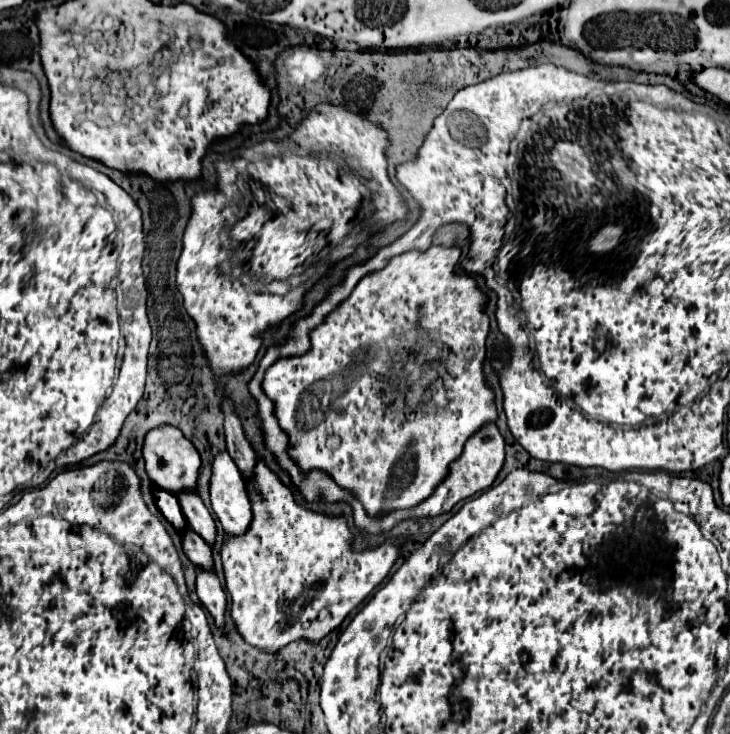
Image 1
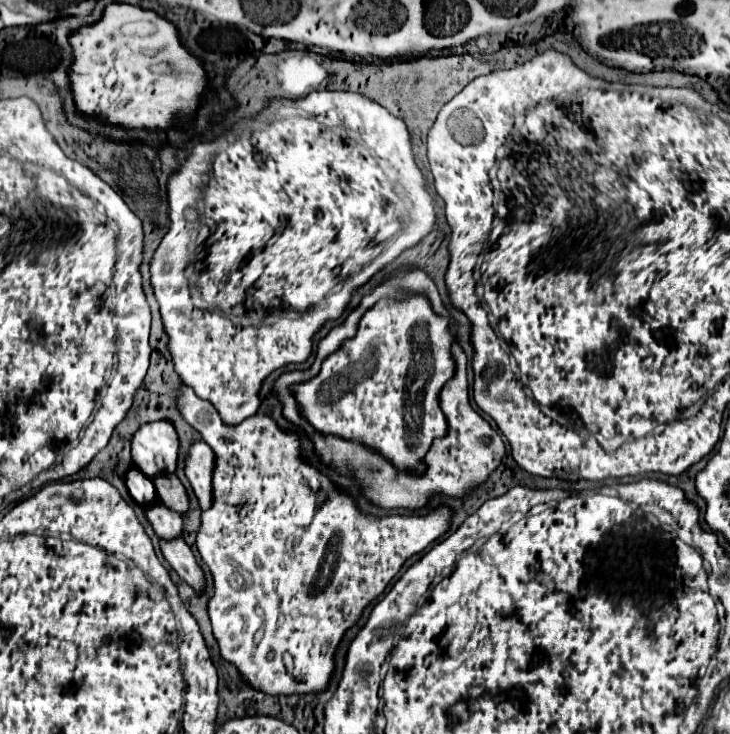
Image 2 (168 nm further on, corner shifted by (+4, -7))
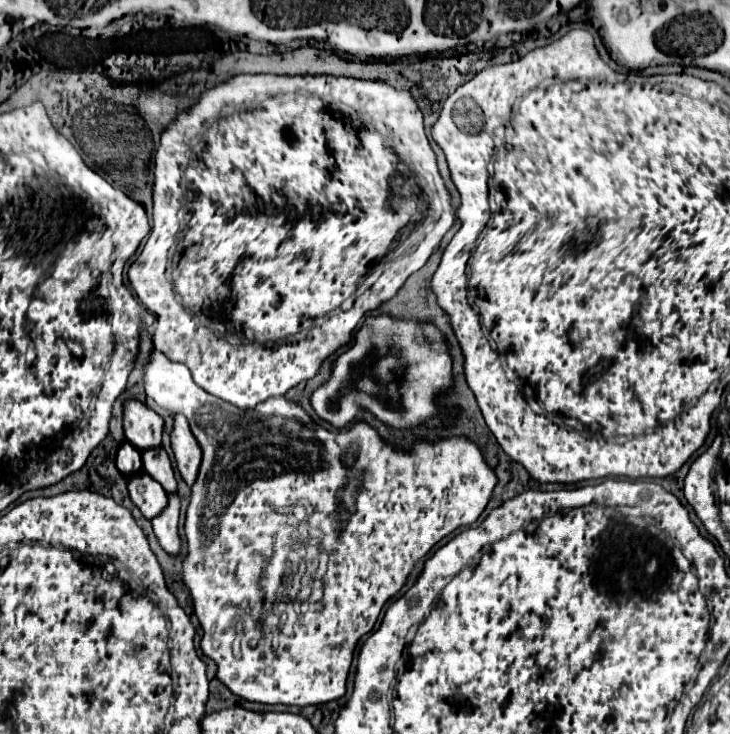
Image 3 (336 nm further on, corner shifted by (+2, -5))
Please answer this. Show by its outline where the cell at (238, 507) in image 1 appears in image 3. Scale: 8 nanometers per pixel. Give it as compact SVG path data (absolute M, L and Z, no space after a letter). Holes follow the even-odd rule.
M176 415L176 423L172 431L172 449L182 479L186 481L188 487L194 485L194 477L198 477L198 465L202 463L202 449L198 441L194 441L190 433L190 425L182 415Z

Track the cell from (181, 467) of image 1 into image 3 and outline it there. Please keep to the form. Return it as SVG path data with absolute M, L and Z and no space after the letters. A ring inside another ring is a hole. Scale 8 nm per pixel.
M126 401L124 403L124 433L126 441L132 443L138 451L156 449L162 445L162 431L164 419L148 409L140 401Z

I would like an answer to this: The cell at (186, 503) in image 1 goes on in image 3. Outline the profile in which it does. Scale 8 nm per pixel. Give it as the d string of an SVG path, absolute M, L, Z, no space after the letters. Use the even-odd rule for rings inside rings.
M162 447L144 451L142 467L146 473L150 473L150 477L154 477L166 489L166 493L176 493L176 477L174 477L170 459Z

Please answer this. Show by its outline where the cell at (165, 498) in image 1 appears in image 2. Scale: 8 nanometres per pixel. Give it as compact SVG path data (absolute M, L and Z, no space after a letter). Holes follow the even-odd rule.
M130 467L124 477L126 477L126 487L128 487L128 491L136 503L148 505L148 503L152 503L152 499L156 499L152 479L148 479L140 469Z

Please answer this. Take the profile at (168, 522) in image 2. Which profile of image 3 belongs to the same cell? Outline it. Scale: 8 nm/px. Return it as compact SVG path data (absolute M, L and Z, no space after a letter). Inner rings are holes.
M138 473L128 479L128 491L132 503L142 511L146 519L158 517L162 513L162 507L166 507L168 493L162 489L158 481L154 481L146 473Z

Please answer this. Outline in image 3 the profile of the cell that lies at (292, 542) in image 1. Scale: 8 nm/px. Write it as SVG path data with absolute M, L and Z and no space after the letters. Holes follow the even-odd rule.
M160 351L152 353L152 363L146 371L146 395L152 397L162 409L170 411L170 413L182 413L188 423L190 429L194 433L194 437L198 439L200 447L202 447L202 465L200 465L200 473L198 479L192 487L192 499L188 505L188 513L186 513L186 543L188 543L188 557L184 559L184 569L182 569L182 579L194 599L194 611L200 619L200 625L204 629L204 637L202 637L202 651L206 657L214 659L218 663L218 679L238 697L244 697L248 701L256 701L256 703L282 703L282 705L294 705L304 707L308 703L312 705L320 705L326 701L334 701L340 699L346 691L346 677L350 671L350 663L352 663L352 653L354 647L358 643L358 639L362 635L366 635L384 603L398 593L398 589L404 585L406 575L410 573L410 569L414 567L414 563L418 559L422 559L432 545L436 545L440 539L444 539L446 535L450 535L452 531L456 531L458 527L464 525L472 525L480 513L484 511L494 485L498 483L494 471L486 465L480 449L464 439L464 437L452 437L452 439L444 439L444 441L436 441L436 443L420 443L414 447L412 453L398 453L394 449L390 449L386 443L380 441L380 437L376 435L376 431L372 427L368 427L366 423L358 421L352 423L350 429L344 431L326 431L324 427L316 425L298 405L288 403L284 397L276 399L268 399L260 405L256 405L254 409L248 411L240 411L234 405L202 391L194 379L190 377L190 371L186 369L186 365L182 363L172 363L168 361ZM308 529L320 529L324 533L324 541L322 541L322 549L328 551L328 571L326 571L326 581L328 581L328 591L324 593L324 599L316 601L310 605L310 609L306 613L300 615L300 623L294 625L292 635L284 635L278 627L272 627L266 617L264 617L264 589L260 587L262 575L264 575L264 567L266 567L266 557L272 553L272 533L308 533Z

